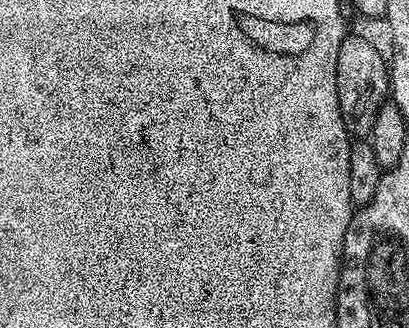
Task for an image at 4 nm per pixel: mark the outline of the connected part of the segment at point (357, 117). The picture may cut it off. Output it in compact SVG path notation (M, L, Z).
M346 35L339 46L337 59L337 93L339 110L343 114L345 129L350 137L365 138L375 124L377 112L387 102L389 66L386 57L365 36Z

